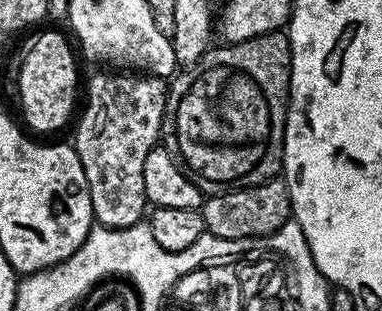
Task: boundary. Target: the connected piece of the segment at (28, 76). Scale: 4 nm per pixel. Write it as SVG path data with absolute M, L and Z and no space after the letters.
M55 31L37 36L35 44L28 49L27 56L19 67L19 103L23 106L24 119L22 122L28 128L31 126L32 132L59 131L67 122L70 124L71 110L75 107L75 82L78 79L75 55L71 52L66 37Z

